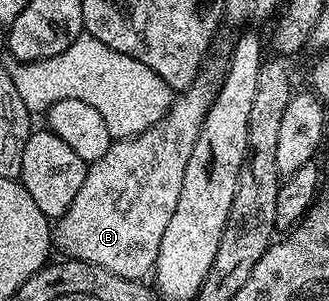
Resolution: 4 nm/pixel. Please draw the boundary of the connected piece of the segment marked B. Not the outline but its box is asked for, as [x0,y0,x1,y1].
[54,80,216,281]

